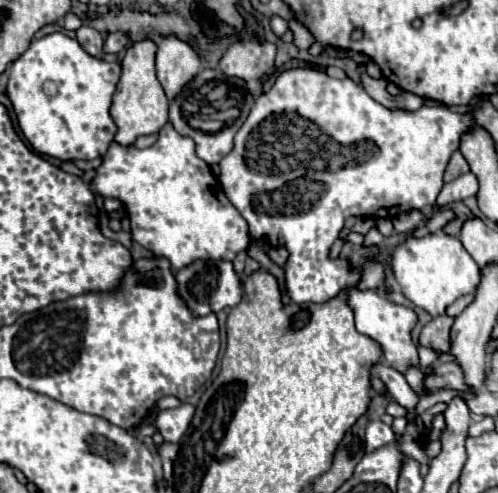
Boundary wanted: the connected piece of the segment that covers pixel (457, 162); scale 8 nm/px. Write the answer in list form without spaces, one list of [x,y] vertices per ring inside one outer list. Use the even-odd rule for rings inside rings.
[[[457,150],[457,152],[453,152],[453,156],[451,156],[449,164],[447,164],[447,170],[445,170],[443,180],[445,180],[445,182],[451,182],[451,180],[455,180],[457,176],[461,176],[461,174],[465,174],[465,172],[469,172],[469,164],[467,164],[467,160],[463,158],[463,154]]]

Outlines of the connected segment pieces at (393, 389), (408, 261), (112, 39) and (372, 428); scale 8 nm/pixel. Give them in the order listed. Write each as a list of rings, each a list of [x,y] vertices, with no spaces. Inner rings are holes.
[[[377,364],[377,366],[375,366],[375,372],[379,374],[379,378],[381,378],[383,384],[387,386],[387,390],[393,394],[393,398],[395,398],[401,406],[405,406],[405,408],[409,408],[409,410],[415,408],[419,396],[411,390],[411,386],[407,384],[407,380],[405,380],[405,376],[403,376],[401,372],[397,372],[397,370],[389,368],[389,366],[383,366],[383,364]]]
[[[443,230],[423,238],[407,238],[405,244],[393,252],[391,268],[395,280],[403,288],[403,294],[431,316],[445,314],[447,306],[451,306],[459,296],[475,292],[481,282],[481,270],[461,246],[461,240],[445,234]]]
[[[119,32],[109,34],[109,36],[105,38],[103,52],[105,52],[105,54],[117,54],[125,44],[127,44],[127,36],[125,36],[125,34],[119,34]]]
[[[369,420],[367,422],[367,428],[365,428],[365,446],[367,446],[367,452],[373,452],[389,442],[395,440],[395,434],[391,430],[391,426],[383,424],[381,420]]]

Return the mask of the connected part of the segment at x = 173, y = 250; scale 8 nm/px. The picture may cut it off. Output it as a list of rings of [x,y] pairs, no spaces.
[[[171,122],[161,128],[151,148],[125,148],[113,142],[97,168],[91,190],[119,198],[129,212],[133,240],[155,256],[167,258],[175,272],[197,258],[233,260],[237,252],[249,248],[247,222],[217,186],[209,166],[197,158],[195,142],[177,134]]]

